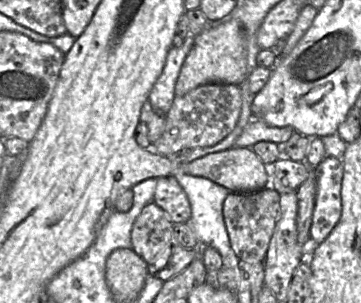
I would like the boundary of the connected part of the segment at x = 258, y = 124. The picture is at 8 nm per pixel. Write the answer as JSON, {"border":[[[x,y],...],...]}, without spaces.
{"border":[[[251,119],[237,138],[234,147],[249,147],[260,141],[277,144],[285,143],[296,133],[291,127],[277,127],[269,125],[260,119]]]}

